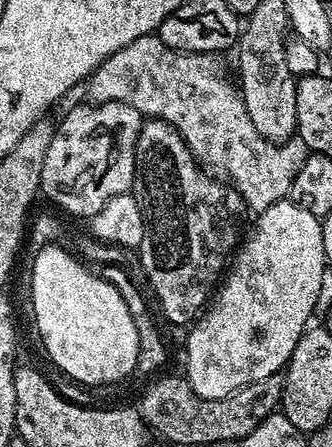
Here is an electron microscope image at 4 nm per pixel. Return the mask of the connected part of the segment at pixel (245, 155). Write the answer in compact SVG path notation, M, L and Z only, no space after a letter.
M158 35L142 37L133 39L133 43L118 49L112 57L102 61L91 74L85 88L92 102L120 101L141 115L172 125L182 135L189 151L204 170L219 175L224 169L228 177L226 180L242 195L244 206L248 210L262 211L273 207L273 203L284 200L290 194L293 179L297 179L297 171L301 171L309 150L297 135L278 143L266 141L262 137L257 127L253 127L253 119L249 119L238 84L232 78L231 81L227 78L223 59L214 53L179 53L165 44Z

